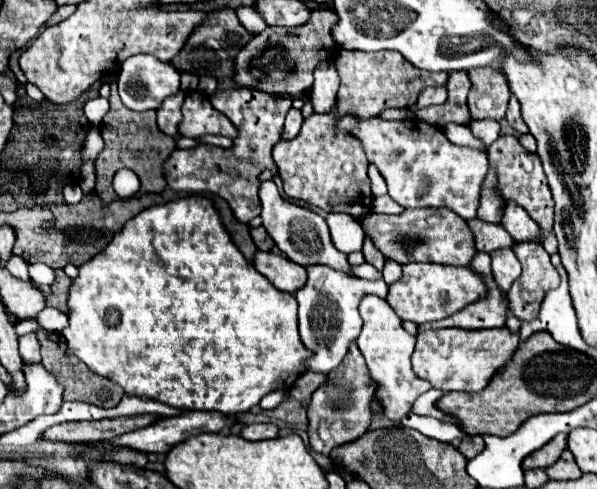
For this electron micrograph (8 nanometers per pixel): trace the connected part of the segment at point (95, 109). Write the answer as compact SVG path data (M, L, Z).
M99 96L84 105L84 113L86 113L86 117L88 117L91 126L100 127L109 108L109 100Z

